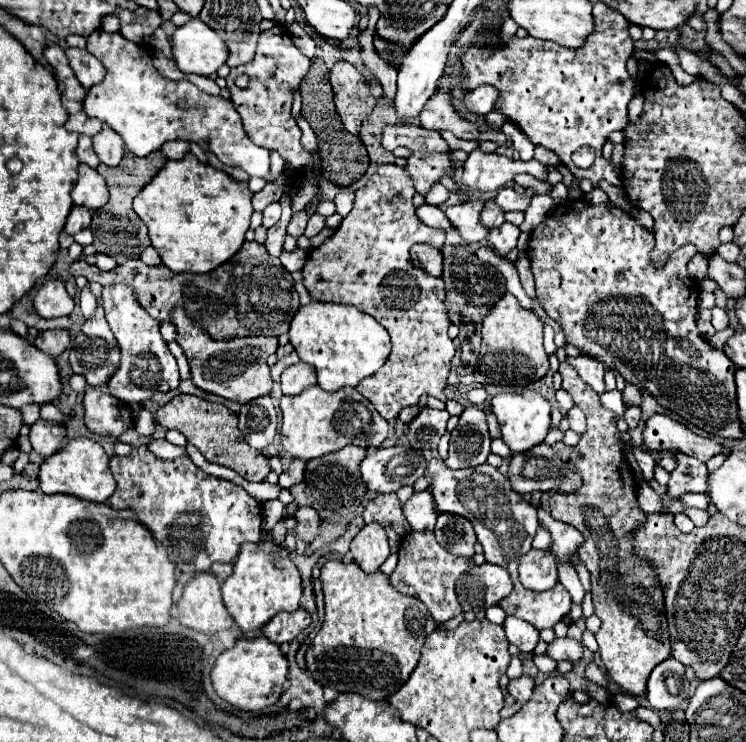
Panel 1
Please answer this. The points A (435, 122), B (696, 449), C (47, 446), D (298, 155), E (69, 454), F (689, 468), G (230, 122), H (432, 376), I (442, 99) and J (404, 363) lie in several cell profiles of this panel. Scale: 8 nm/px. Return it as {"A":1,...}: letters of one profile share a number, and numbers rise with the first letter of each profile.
{"A":1,"B":2,"C":3,"D":4,"E":5,"F":6,"G":7,"H":8,"I":1,"J":8}

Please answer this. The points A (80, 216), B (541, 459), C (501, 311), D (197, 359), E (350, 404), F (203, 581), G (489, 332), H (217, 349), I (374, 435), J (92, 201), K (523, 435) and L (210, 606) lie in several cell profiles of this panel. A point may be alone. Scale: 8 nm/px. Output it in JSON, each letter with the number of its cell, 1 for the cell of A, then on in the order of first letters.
{"A":1,"B":2,"C":3,"D":4,"E":5,"F":6,"G":3,"H":4,"I":5,"J":7,"K":8,"L":6}

